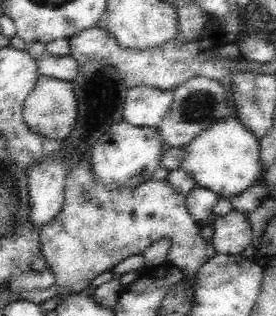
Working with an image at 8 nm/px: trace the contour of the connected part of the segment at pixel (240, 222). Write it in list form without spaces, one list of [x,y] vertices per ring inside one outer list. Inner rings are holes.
[[[232,210],[218,217],[213,224],[214,236],[211,243],[218,253],[236,255],[252,243],[252,228],[248,215]]]

